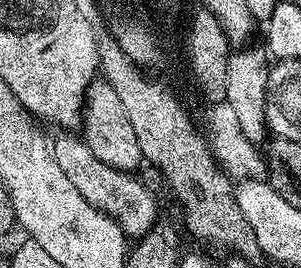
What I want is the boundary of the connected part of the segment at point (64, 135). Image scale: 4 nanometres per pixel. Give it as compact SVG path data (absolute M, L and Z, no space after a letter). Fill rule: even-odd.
M60 130L55 133L56 137L51 137L50 143L54 162L66 173L66 178L90 206L102 210L124 231L129 238L141 238L157 222L156 200L152 197L152 192L137 177L130 172L119 172L114 170L114 166L106 166L106 162L101 162L94 154L90 154L90 146L84 144L79 135L68 130Z

